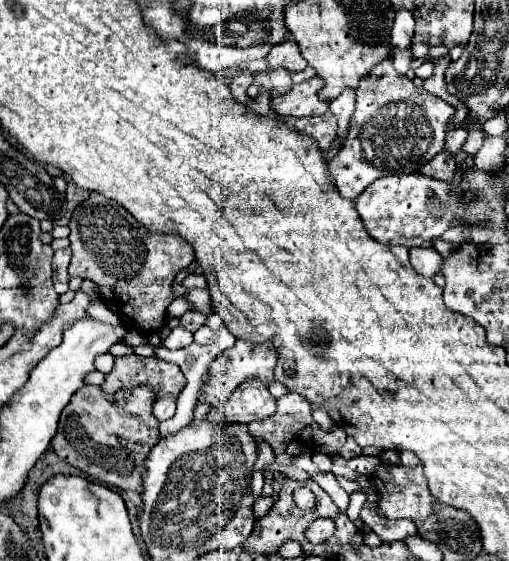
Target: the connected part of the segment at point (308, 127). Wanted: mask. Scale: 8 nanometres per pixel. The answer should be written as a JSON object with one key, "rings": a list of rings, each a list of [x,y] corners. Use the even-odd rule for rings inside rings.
{"rings":[[[331,113],[313,117],[313,119],[297,119],[295,129],[305,135],[311,135],[313,139],[317,139],[317,143],[323,151],[329,151],[333,139],[335,139],[335,131],[337,131],[337,119],[333,119]]]}

